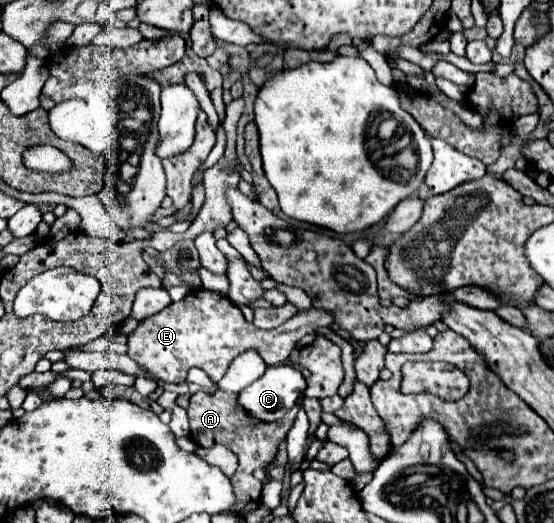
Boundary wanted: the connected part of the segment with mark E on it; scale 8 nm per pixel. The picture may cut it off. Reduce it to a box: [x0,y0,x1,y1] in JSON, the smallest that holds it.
[128,288,334,382]

